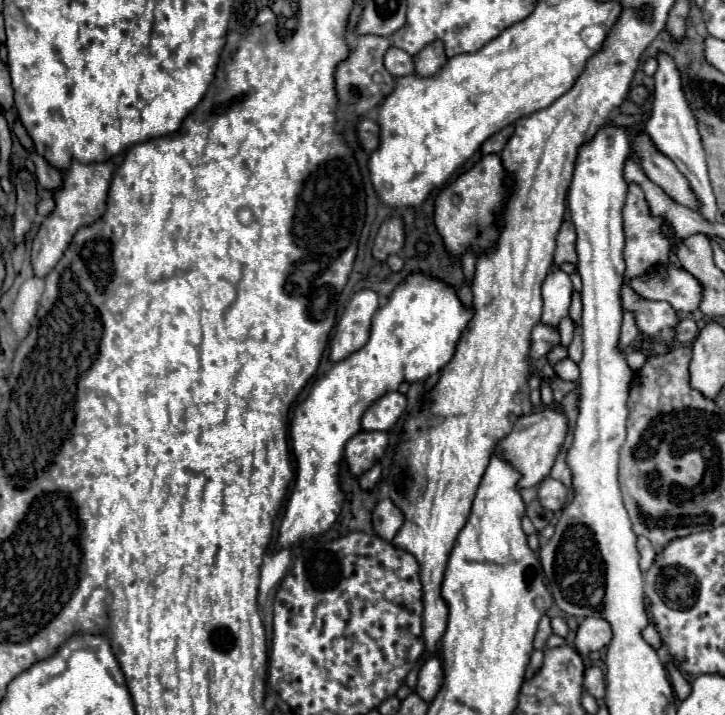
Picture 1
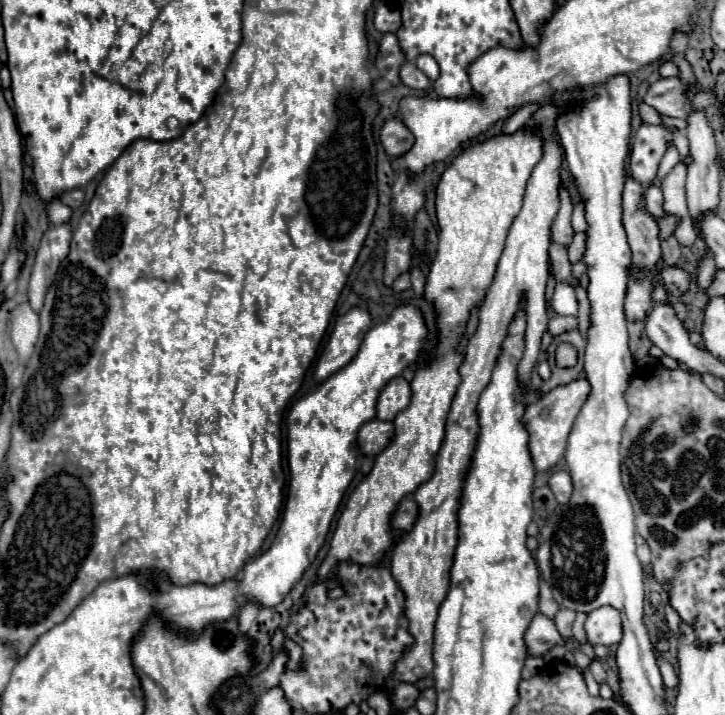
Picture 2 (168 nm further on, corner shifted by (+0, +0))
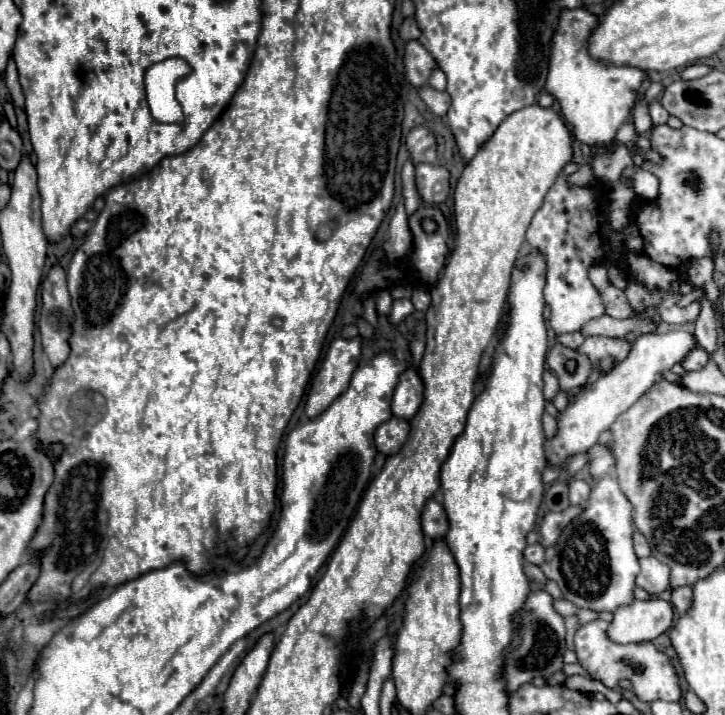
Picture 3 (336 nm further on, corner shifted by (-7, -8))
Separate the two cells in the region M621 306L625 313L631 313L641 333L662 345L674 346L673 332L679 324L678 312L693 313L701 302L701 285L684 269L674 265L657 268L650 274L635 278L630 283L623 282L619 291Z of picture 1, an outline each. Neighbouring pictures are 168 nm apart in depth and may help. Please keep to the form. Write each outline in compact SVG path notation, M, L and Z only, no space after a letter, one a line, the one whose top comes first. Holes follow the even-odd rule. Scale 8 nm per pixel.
M674 265L654 269L647 276L635 278L629 284L645 299L669 302L676 313L693 313L699 309L701 285L690 272Z
M623 282L619 291L621 306L631 313L641 333L662 345L674 346L673 332L679 317L667 301L645 299L629 283Z

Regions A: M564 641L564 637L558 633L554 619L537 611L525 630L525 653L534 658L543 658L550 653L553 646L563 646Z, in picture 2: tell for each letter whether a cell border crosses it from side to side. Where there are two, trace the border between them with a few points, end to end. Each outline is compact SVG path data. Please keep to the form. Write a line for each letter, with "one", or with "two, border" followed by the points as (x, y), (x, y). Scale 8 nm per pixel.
A: one

